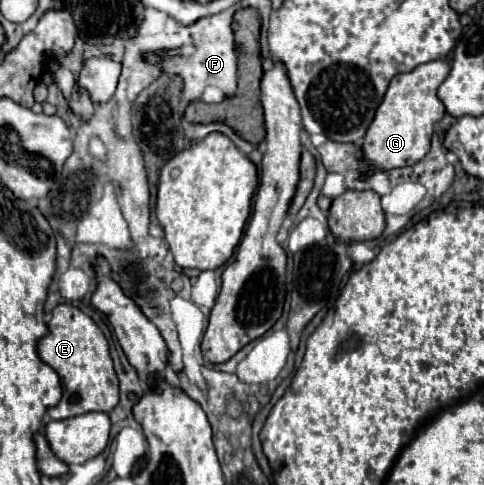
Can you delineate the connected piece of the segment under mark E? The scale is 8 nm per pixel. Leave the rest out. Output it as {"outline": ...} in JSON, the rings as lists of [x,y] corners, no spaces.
{"outline":[[[70,303],[56,305],[48,323],[48,335],[38,341],[38,355],[62,381],[62,399],[48,409],[52,419],[68,419],[90,411],[112,411],[118,405],[118,379],[112,367],[108,341],[98,325]]]}

